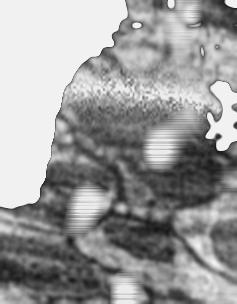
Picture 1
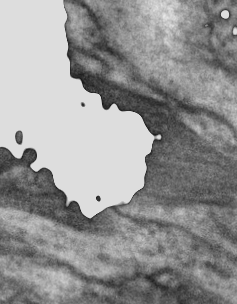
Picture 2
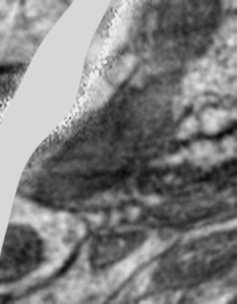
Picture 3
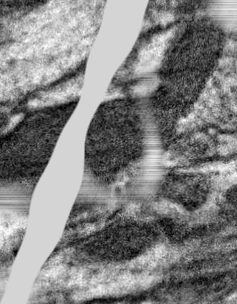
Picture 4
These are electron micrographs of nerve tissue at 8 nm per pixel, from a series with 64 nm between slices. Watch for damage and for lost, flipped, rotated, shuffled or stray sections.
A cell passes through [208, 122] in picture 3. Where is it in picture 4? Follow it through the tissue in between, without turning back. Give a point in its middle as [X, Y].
[228, 144]

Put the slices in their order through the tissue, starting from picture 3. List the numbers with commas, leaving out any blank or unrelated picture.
3, 1, 4, 2

